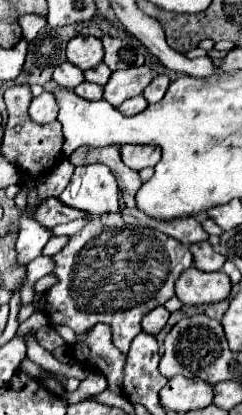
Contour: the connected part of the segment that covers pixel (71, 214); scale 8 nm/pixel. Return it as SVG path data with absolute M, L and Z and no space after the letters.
M47 198L37 208L37 214L35 214L35 220L47 228L55 228L57 224L71 222L77 218L85 218L85 212L77 212L75 208L69 208L67 204L61 204L57 198Z

